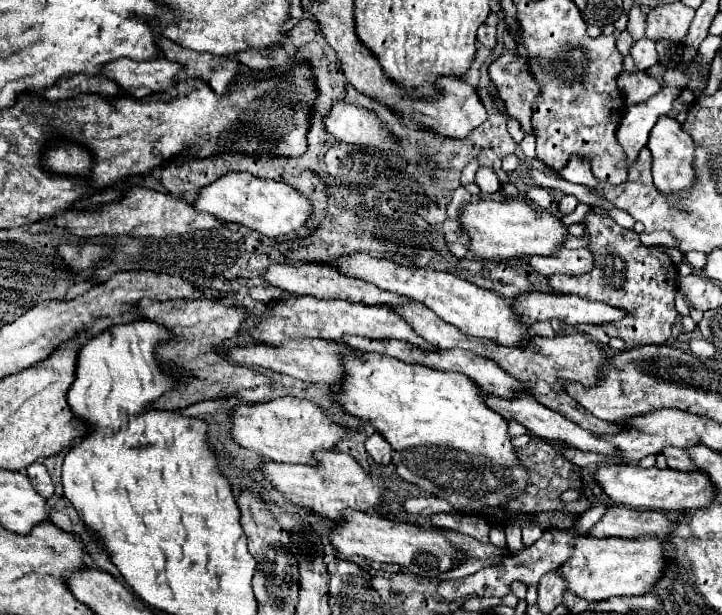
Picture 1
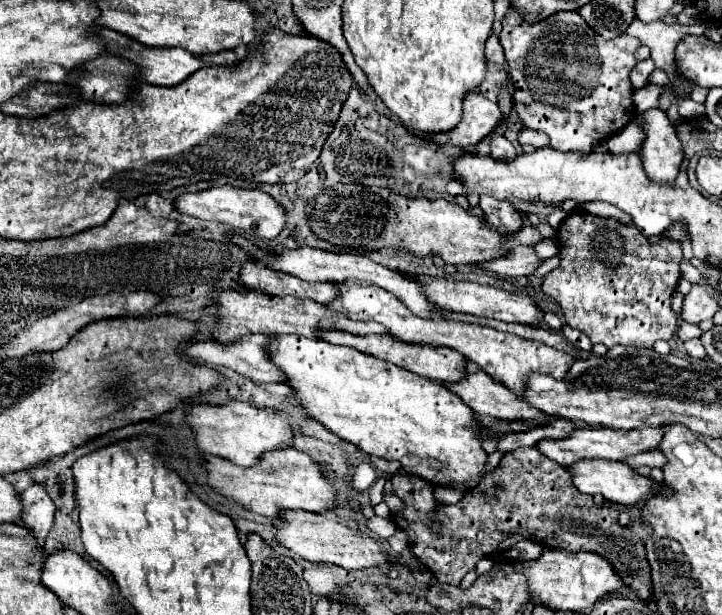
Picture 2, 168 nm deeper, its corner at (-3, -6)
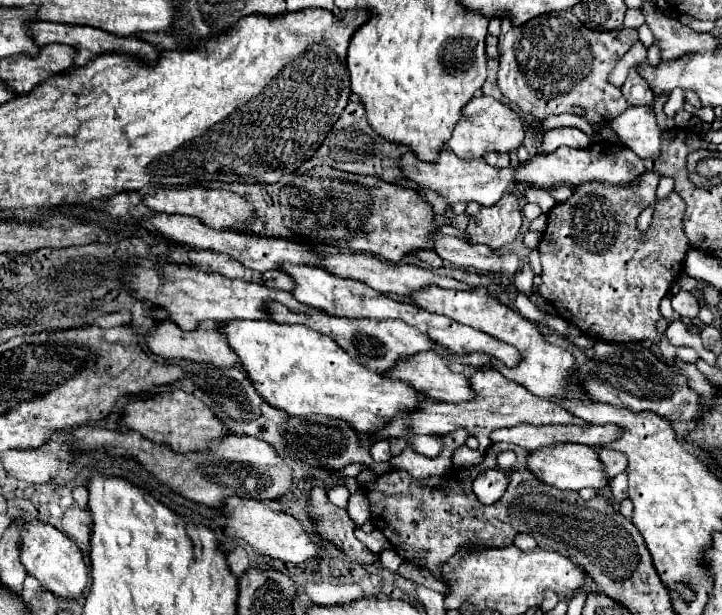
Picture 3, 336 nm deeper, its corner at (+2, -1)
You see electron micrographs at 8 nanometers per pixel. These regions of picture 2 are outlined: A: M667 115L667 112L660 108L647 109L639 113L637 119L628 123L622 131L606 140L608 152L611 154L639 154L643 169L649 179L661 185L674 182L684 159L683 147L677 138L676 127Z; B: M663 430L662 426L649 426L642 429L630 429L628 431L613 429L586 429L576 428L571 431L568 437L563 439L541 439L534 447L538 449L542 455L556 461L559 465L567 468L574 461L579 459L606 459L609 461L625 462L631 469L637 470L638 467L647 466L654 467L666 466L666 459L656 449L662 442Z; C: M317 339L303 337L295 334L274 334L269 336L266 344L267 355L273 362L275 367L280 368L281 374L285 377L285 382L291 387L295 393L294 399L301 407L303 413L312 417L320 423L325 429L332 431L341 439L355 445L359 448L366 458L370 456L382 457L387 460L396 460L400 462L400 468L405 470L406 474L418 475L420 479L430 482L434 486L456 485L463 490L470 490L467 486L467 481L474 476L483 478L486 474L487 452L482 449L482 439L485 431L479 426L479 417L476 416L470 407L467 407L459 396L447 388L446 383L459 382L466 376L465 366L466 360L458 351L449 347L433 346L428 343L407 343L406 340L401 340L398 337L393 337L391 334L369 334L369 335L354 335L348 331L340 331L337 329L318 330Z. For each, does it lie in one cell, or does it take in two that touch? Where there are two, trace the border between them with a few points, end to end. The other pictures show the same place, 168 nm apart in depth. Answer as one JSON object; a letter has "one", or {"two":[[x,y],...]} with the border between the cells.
{"A":{"two":[[637,120],[644,134],[638,153]]},"B":{"two":[[655,449],[642,450],[637,454],[631,454],[624,461]]},"C":{"two":[[318,338],[332,344],[351,346],[445,384]]}}

